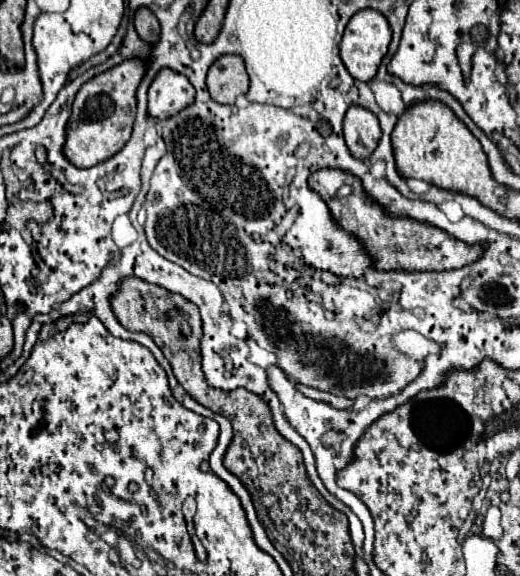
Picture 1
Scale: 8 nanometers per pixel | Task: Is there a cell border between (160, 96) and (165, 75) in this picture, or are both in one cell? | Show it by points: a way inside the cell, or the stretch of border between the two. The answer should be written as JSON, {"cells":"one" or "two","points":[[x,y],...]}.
{"cells":"one","points":[[165,87]]}

